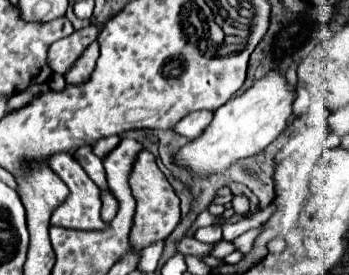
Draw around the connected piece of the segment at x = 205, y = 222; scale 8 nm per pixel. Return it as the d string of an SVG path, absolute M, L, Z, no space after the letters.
M208 210L200 213L196 221L192 224L190 229L187 231L187 236L191 237L194 235L197 229L205 226L215 225L217 222L222 219L222 216L214 216Z

